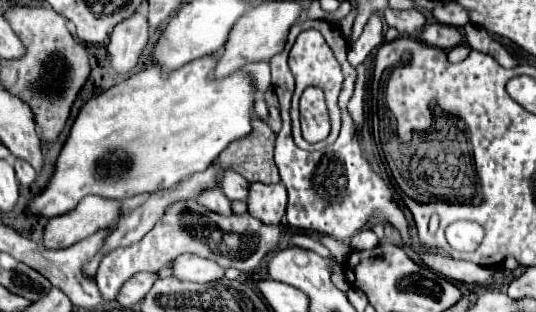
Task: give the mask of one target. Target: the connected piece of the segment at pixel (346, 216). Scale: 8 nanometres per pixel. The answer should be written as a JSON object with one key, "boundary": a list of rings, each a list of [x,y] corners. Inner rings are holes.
{"boundary":[[[298,19],[288,35],[286,47],[282,53],[274,55],[270,59],[270,67],[272,67],[272,87],[274,93],[278,95],[280,101],[280,117],[282,117],[282,129],[276,137],[276,151],[274,151],[274,161],[276,167],[280,171],[280,179],[288,189],[288,209],[286,209],[286,219],[288,225],[292,229],[312,229],[324,235],[332,235],[340,241],[352,237],[354,233],[358,233],[362,227],[366,227],[372,221],[372,211],[380,209],[382,215],[386,217],[386,221],[390,225],[394,225],[400,233],[400,237],[404,239],[406,247],[412,247],[412,239],[410,239],[410,231],[408,231],[408,219],[404,215],[404,211],[394,201],[394,195],[390,191],[390,187],[386,185],[384,179],[380,179],[370,163],[366,161],[360,143],[358,143],[358,135],[356,135],[356,127],[352,123],[352,117],[346,109],[352,93],[354,93],[354,81],[356,81],[356,69],[348,63],[346,59],[346,51],[348,51],[348,43],[340,31],[338,25],[330,23],[330,21],[310,21],[310,19]],[[306,29],[318,29],[326,43],[332,47],[342,73],[344,73],[344,83],[342,83],[342,93],[338,98],[338,105],[342,111],[342,129],[338,139],[324,149],[324,153],[314,151],[302,151],[296,147],[296,143],[292,141],[292,133],[290,133],[290,97],[294,91],[294,75],[288,69],[288,51],[294,45],[294,39],[306,31]]]}

